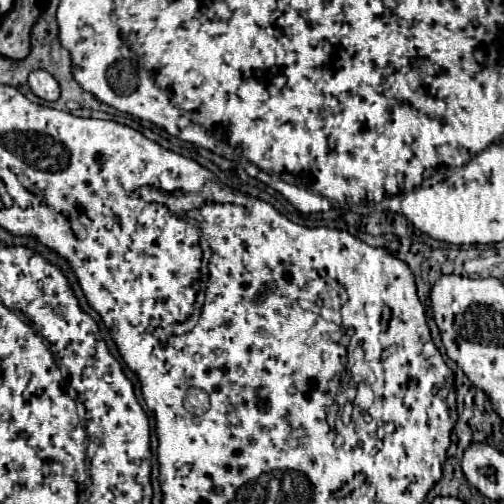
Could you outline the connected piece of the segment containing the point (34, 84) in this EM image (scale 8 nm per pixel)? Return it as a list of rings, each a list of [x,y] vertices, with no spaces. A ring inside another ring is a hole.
[[[42,69],[32,71],[28,77],[28,85],[30,85],[30,91],[44,101],[56,101],[60,97],[58,81],[48,71],[42,71]]]

